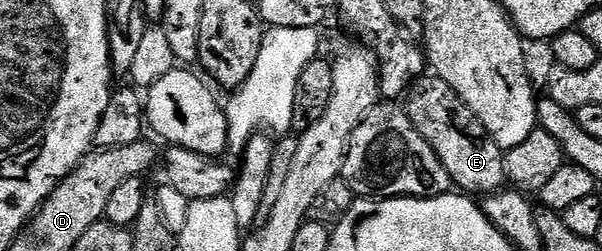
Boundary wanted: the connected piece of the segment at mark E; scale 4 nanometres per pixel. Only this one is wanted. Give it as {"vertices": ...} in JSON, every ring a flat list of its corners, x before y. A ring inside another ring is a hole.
{"vertices":[[423,74,410,85,405,100,406,117,432,146,444,170,448,170,451,181,457,187,459,184,463,193,493,194,507,183,504,150,486,135,485,126,470,115,465,102,458,97,456,90,452,90,452,86,448,86,448,82,441,80,437,74]]}

